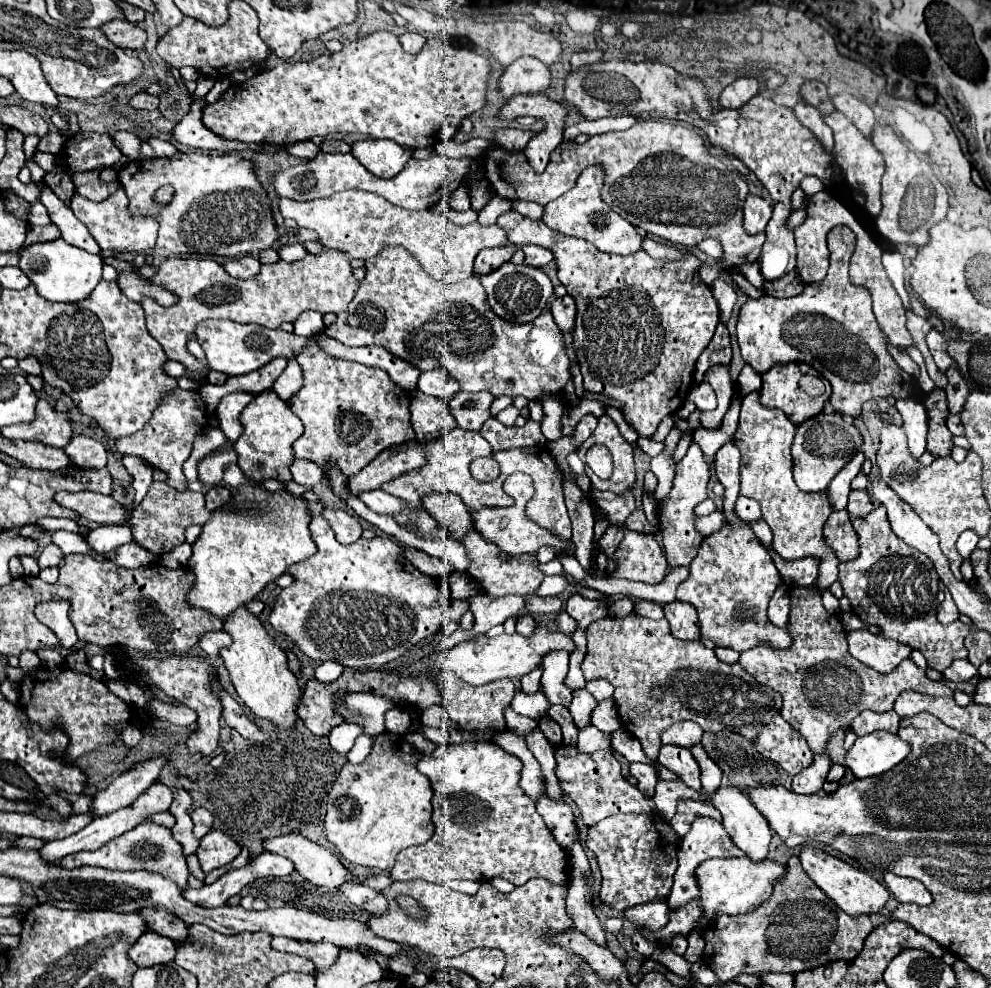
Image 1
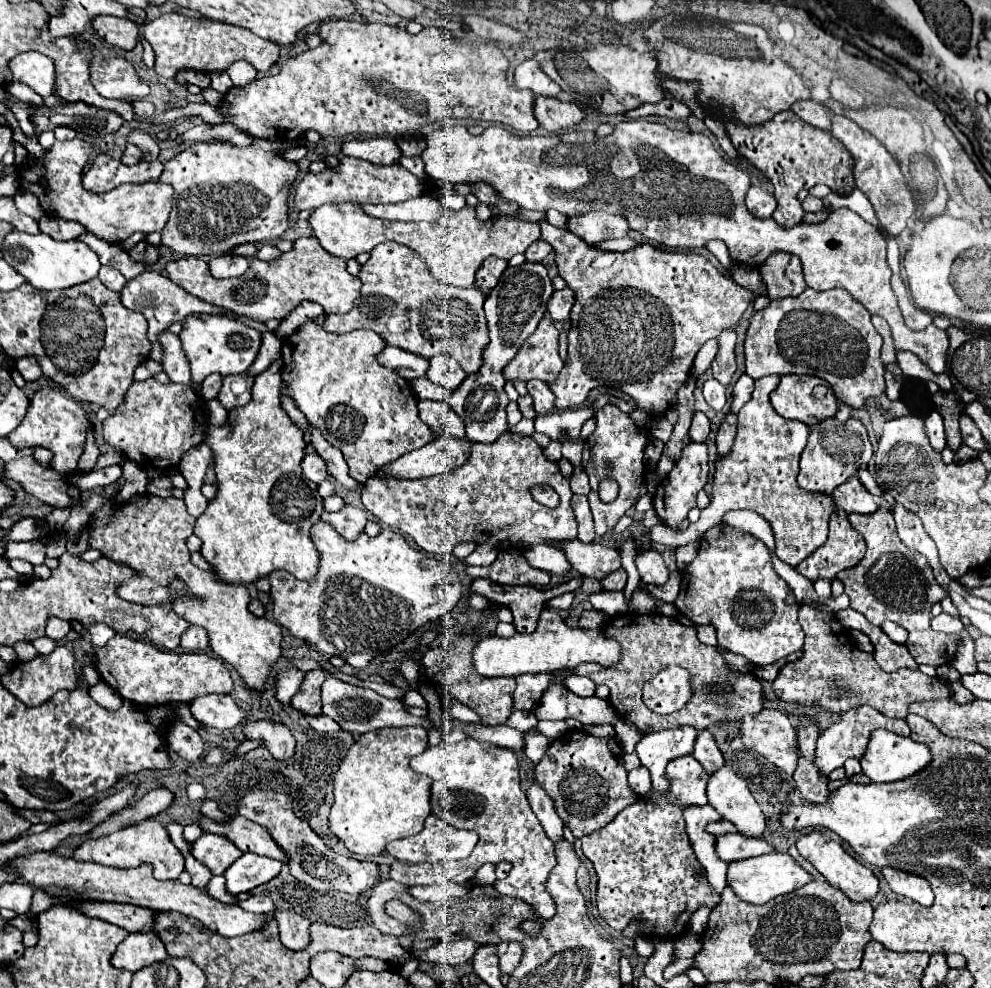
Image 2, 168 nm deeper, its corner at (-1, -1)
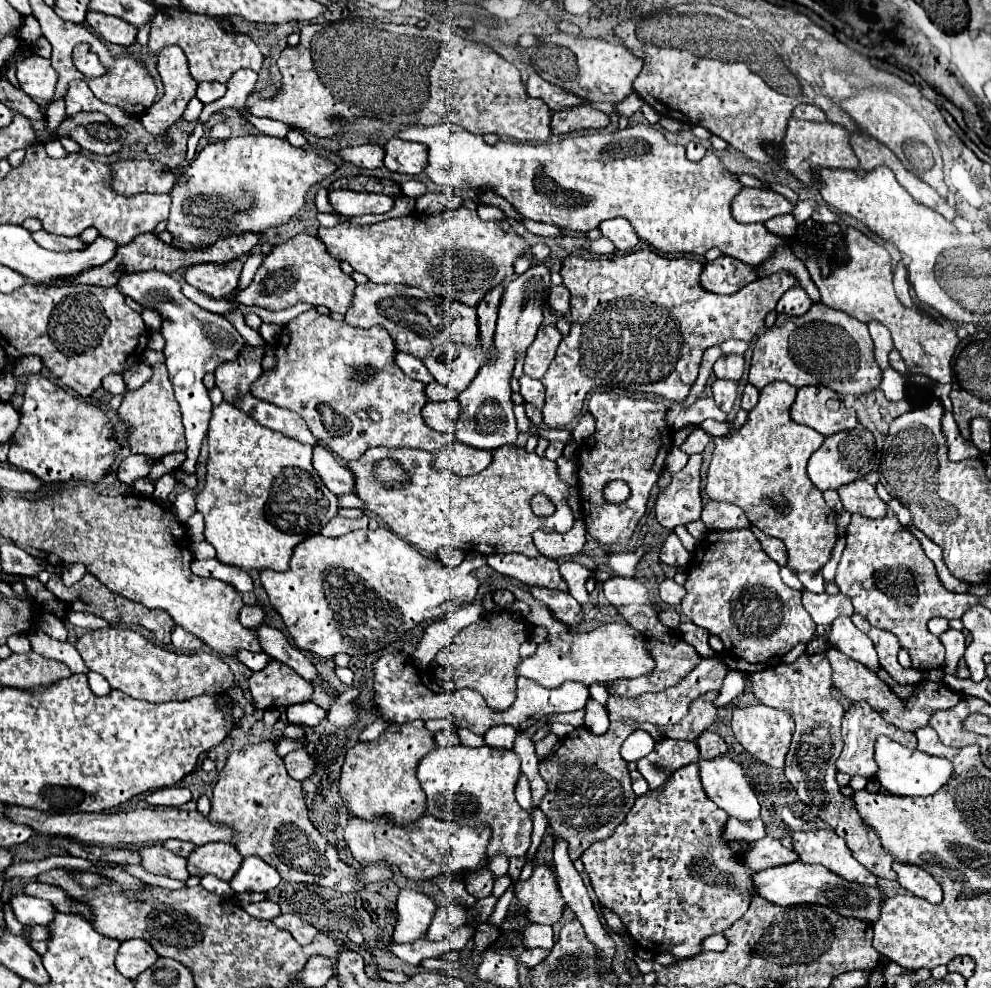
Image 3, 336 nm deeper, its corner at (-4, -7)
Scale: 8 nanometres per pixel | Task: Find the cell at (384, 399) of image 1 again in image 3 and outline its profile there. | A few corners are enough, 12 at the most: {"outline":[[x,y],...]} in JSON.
{"outline":[[290,320],[252,396],[344,462],[440,450],[380,326]]}

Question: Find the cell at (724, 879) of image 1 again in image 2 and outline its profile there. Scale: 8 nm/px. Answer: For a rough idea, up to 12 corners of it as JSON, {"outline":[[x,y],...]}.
{"outline":[[777,852],[729,862],[727,886],[749,904],[789,894],[809,874]]}

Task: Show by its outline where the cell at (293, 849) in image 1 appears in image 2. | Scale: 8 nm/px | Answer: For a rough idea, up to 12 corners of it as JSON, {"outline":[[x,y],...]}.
{"outline":[[243,816],[229,826],[199,820],[203,832],[227,836],[241,852],[281,862],[289,854],[267,830]]}

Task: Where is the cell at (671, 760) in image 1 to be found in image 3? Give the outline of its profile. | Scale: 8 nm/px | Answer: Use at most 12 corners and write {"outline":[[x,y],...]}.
{"outline":[[698,764],[582,864],[650,952],[690,958],[756,894]]}

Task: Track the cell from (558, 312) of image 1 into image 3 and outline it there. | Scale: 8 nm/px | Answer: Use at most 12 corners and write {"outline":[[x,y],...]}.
{"outline":[[550,286],[548,302],[554,312],[566,314],[570,292],[564,286]]}

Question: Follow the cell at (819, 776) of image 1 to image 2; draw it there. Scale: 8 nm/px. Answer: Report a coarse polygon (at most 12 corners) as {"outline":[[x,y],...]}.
{"outline":[[871,706],[845,712],[817,740],[817,770],[861,758],[871,730],[909,736],[901,718]]}

